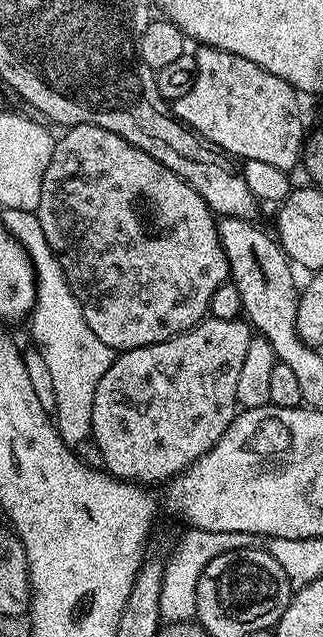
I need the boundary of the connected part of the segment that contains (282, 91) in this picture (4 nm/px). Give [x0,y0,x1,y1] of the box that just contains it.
[173,46,304,173]

